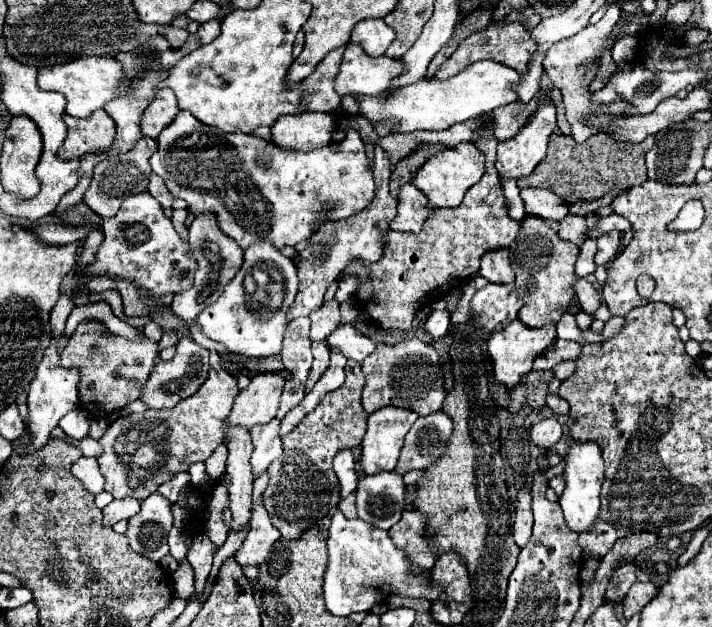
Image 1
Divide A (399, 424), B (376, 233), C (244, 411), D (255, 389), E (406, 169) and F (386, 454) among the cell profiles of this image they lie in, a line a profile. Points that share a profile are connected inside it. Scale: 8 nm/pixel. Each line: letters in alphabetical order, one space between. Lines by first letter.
A F
B
C D
E

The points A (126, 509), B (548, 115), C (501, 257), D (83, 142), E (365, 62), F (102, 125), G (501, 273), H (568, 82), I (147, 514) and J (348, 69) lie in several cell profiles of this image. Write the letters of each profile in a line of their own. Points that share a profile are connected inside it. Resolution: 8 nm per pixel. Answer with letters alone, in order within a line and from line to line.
A
B
C G
D F
E J
H
I

